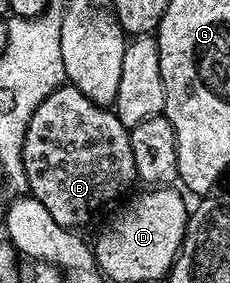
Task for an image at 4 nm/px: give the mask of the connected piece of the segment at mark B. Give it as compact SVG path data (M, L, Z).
M62 85L55 89L35 109L27 125L23 141L24 182L29 183L28 194L38 199L63 227L81 229L81 226L100 209L104 203L117 199L137 179L135 157L131 153L129 140L130 128L125 127L117 116L116 110L95 105L79 89L71 85Z

